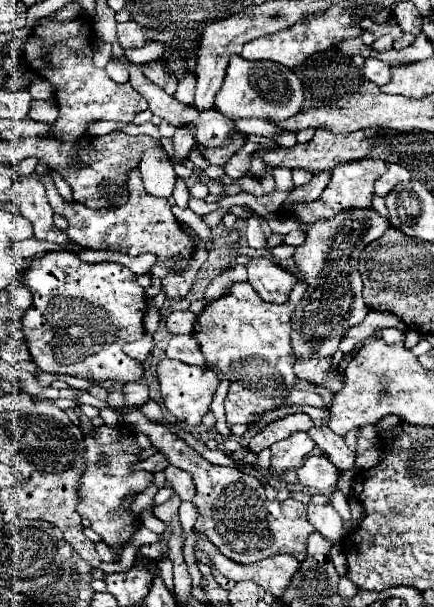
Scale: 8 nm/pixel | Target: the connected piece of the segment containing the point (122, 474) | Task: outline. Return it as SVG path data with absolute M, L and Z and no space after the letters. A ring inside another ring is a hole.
M102 425L96 429L96 439L94 437L86 437L86 471L82 475L80 481L80 505L78 505L78 513L90 521L90 527L104 539L104 543L108 543L116 553L120 553L122 545L132 537L134 531L134 517L130 515L130 507L126 507L126 511L122 515L114 515L114 507L122 505L122 501L126 499L128 493L140 493L148 487L148 483L154 479L152 473L148 471L132 471L130 465L138 461L136 453L140 451L140 447L134 441L134 433L130 433L128 429L110 429L108 425ZM106 453L110 463L106 467L100 467L100 455Z

